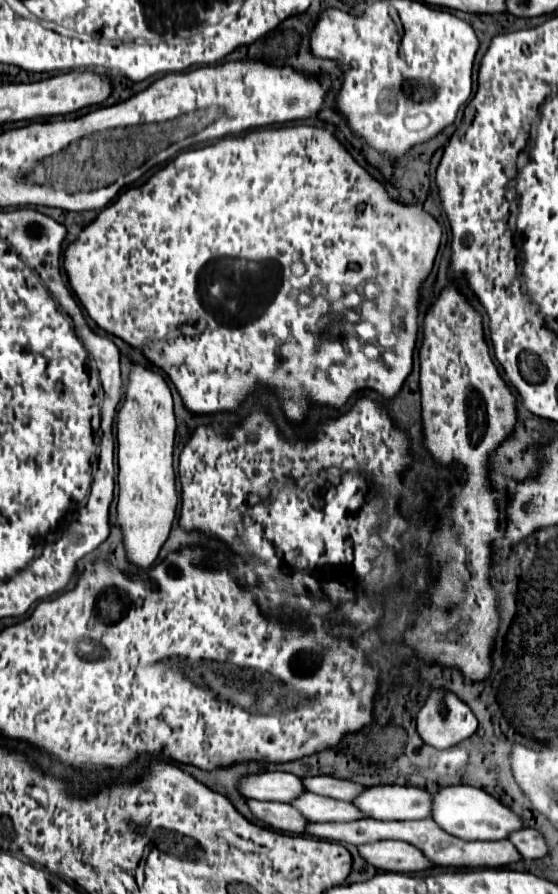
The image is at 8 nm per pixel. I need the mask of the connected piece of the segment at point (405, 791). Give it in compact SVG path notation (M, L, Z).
M376 785L352 801L366 817L378 821L406 821L430 817L430 793L418 787Z

